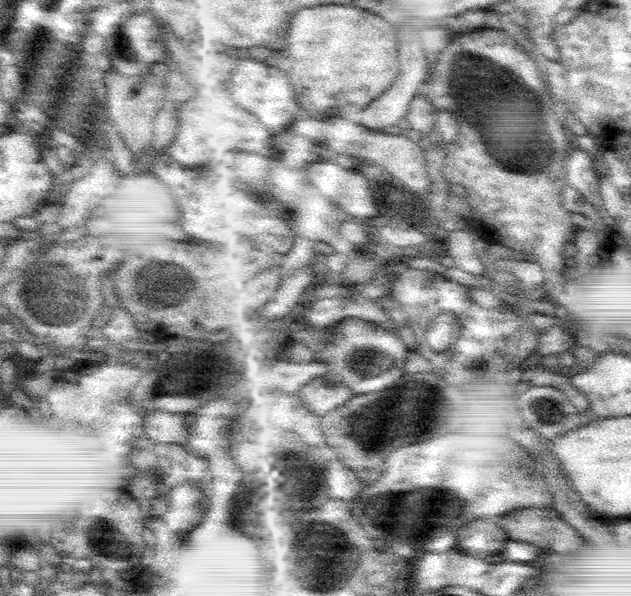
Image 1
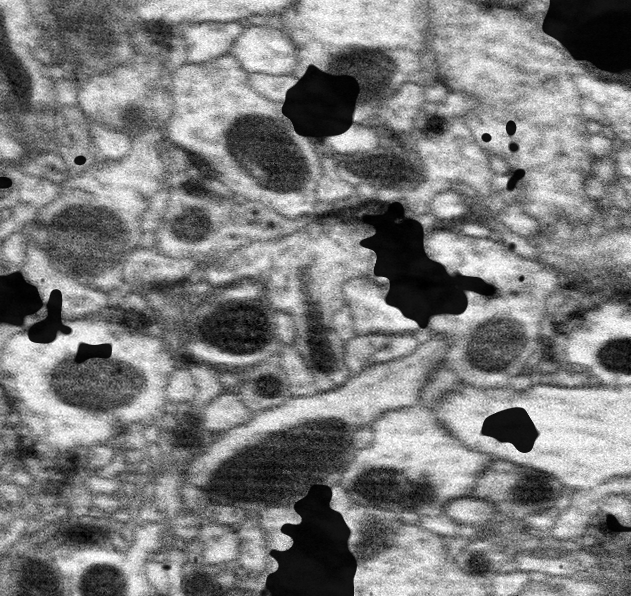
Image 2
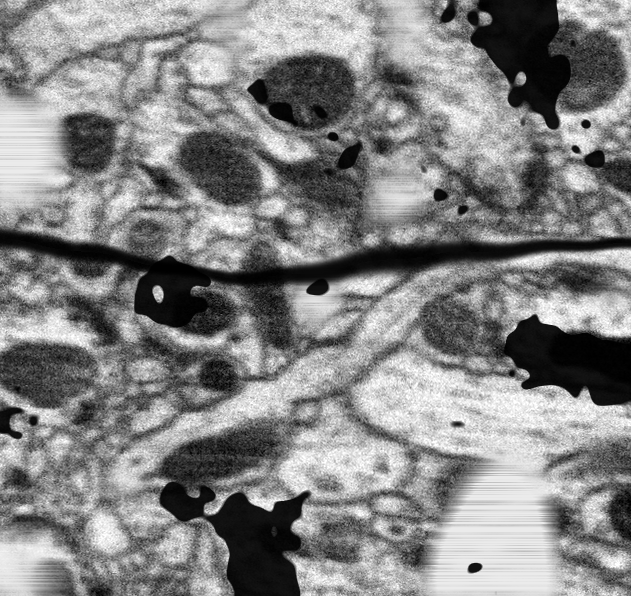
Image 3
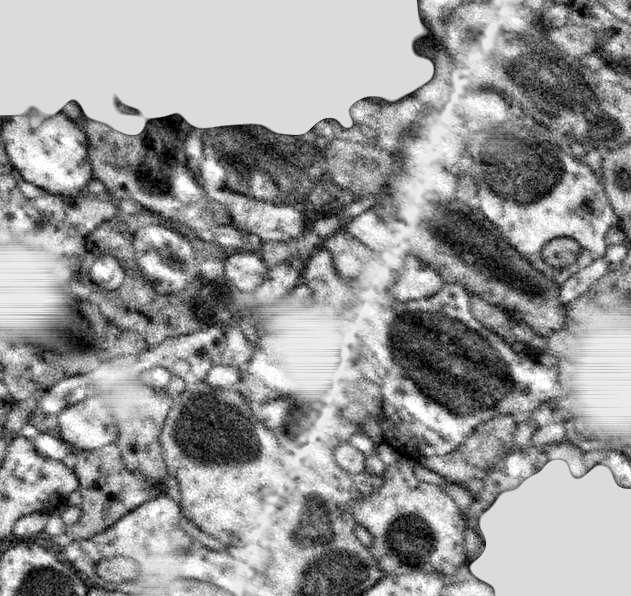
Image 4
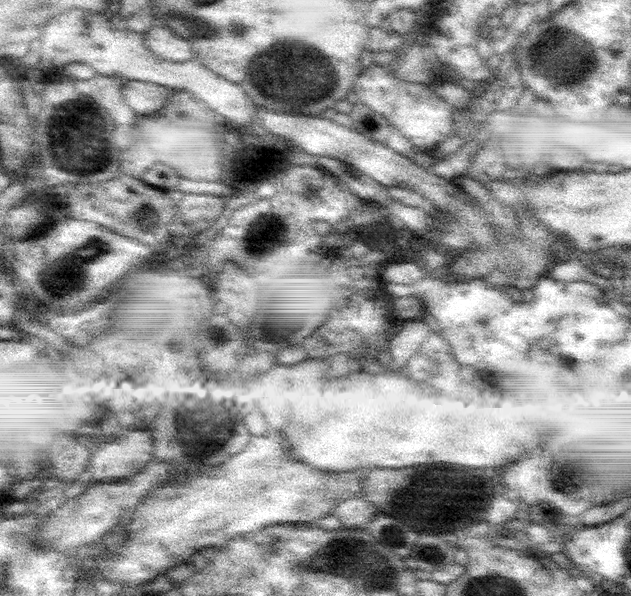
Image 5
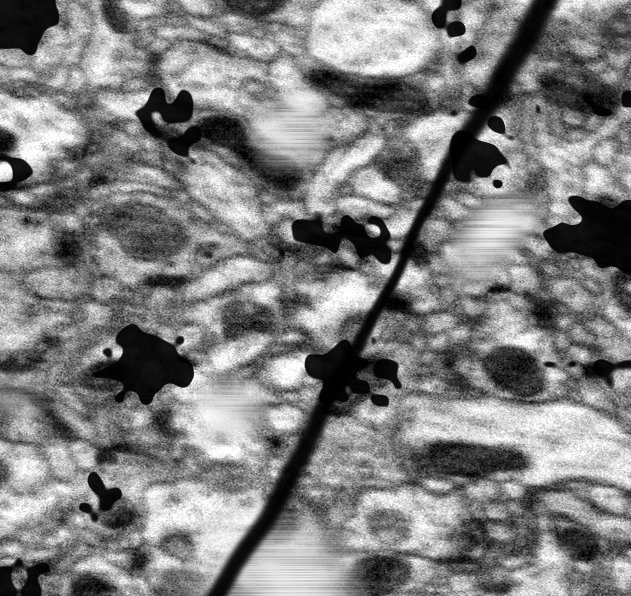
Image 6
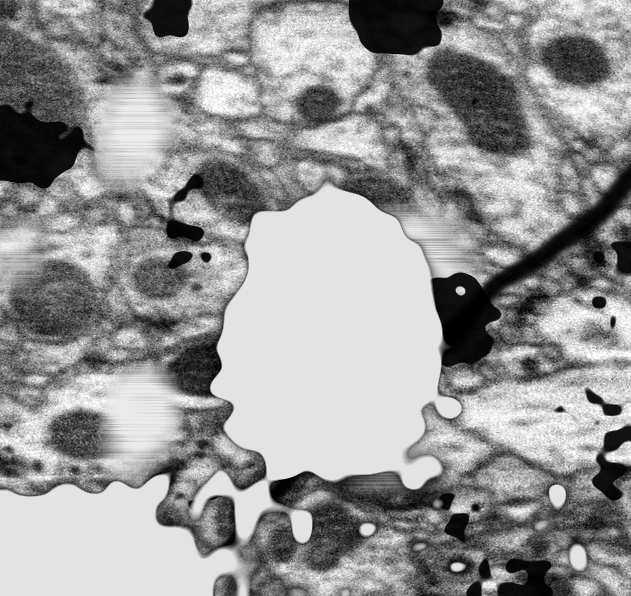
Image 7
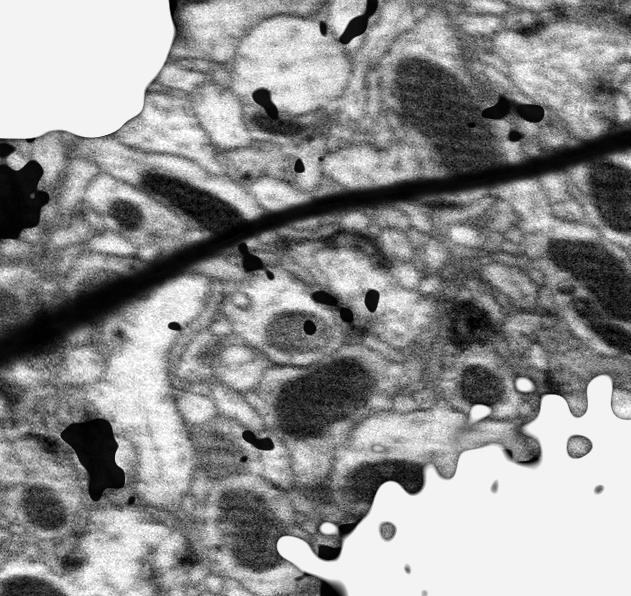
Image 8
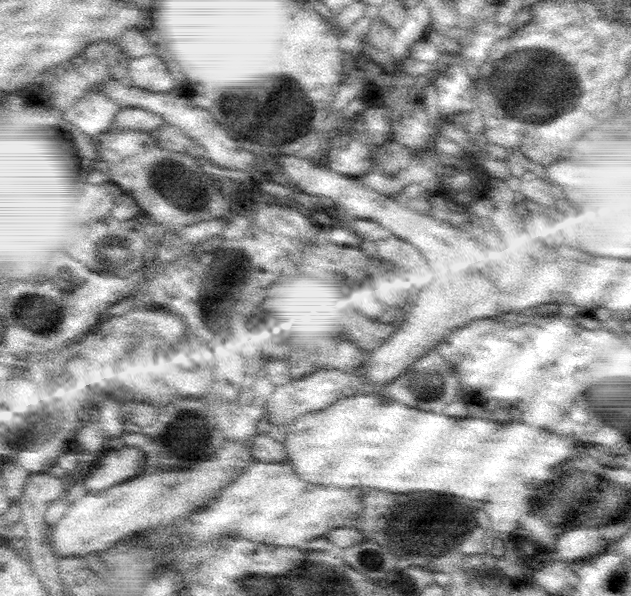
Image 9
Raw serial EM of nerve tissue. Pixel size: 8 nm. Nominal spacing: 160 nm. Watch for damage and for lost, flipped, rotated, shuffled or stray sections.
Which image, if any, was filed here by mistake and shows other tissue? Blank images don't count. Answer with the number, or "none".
4

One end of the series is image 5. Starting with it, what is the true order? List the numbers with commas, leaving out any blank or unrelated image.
5, 9, 3, 2, 7, 1, 8, 6

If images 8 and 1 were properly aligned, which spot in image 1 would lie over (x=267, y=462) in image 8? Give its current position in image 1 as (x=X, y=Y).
(x=336, y=486)

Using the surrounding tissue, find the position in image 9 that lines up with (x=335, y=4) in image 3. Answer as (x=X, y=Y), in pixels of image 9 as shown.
(x=297, y=29)

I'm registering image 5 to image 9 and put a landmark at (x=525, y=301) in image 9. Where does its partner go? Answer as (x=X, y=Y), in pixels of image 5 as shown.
(x=538, y=275)

